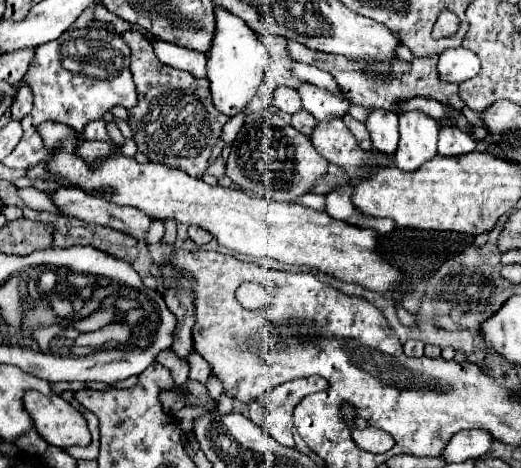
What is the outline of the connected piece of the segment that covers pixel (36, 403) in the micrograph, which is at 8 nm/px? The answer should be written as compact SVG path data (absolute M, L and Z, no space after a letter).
M32 391L24 397L24 405L32 413L38 435L50 445L66 449L72 445L86 447L92 441L84 415L60 395L46 397L40 391Z

